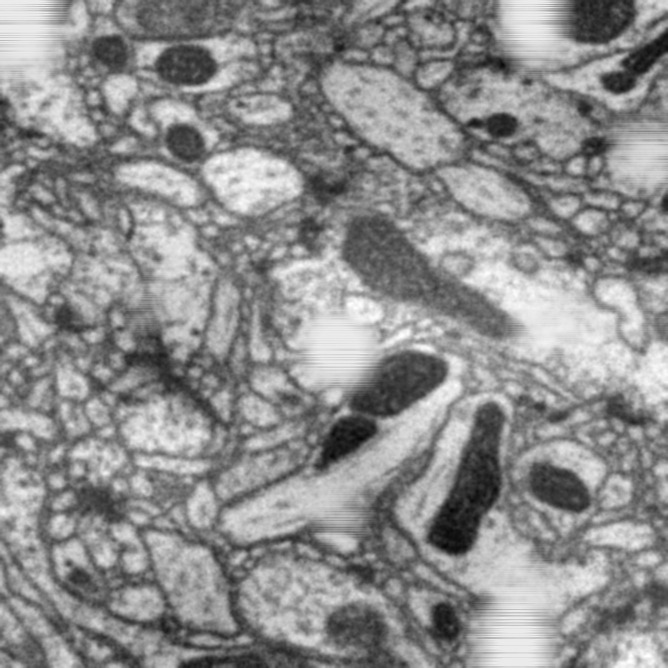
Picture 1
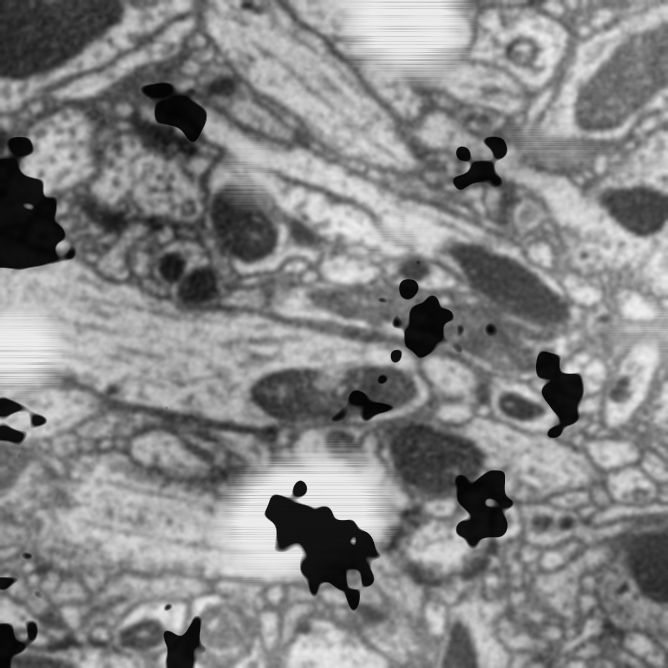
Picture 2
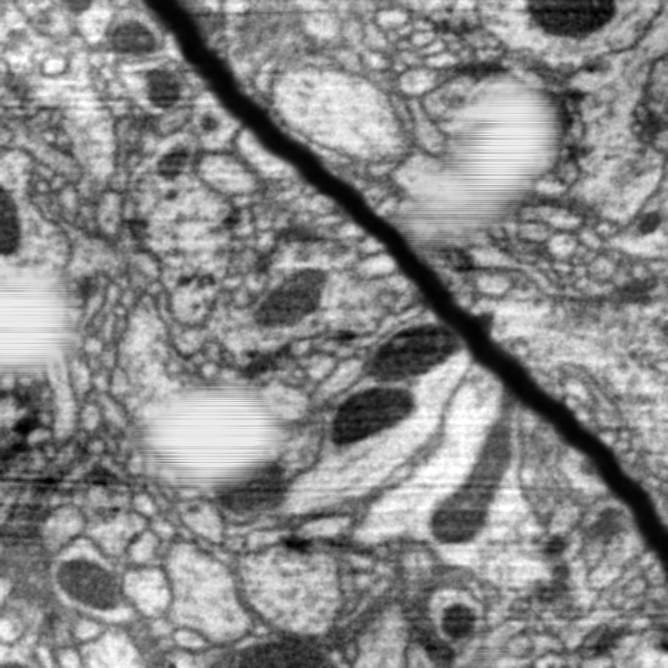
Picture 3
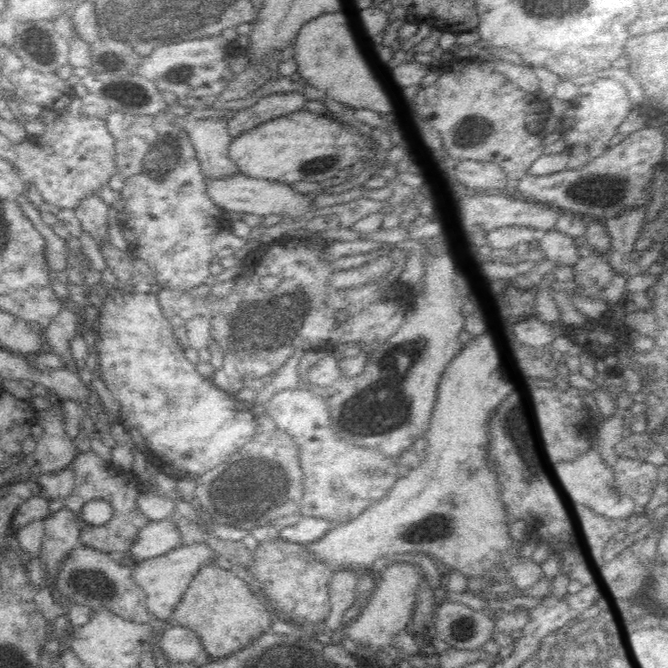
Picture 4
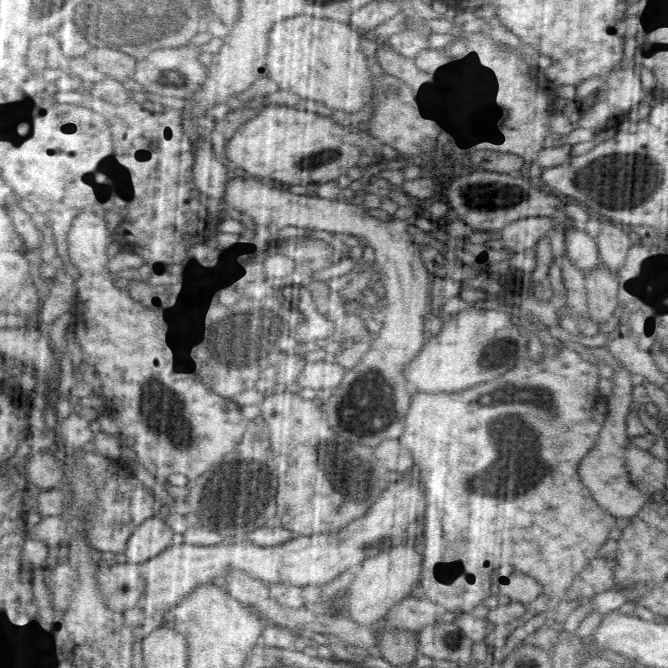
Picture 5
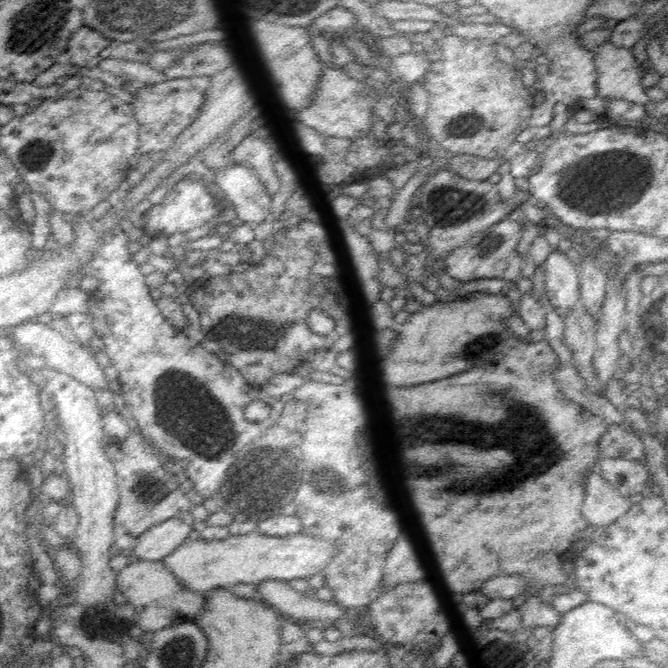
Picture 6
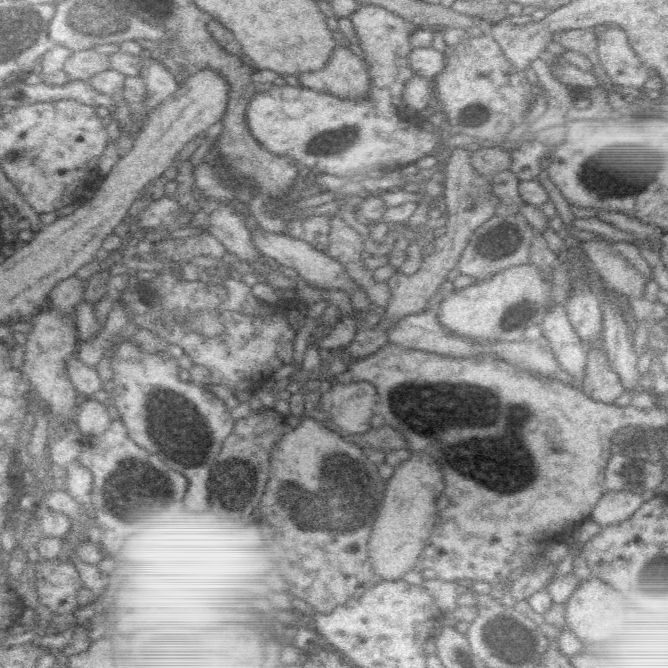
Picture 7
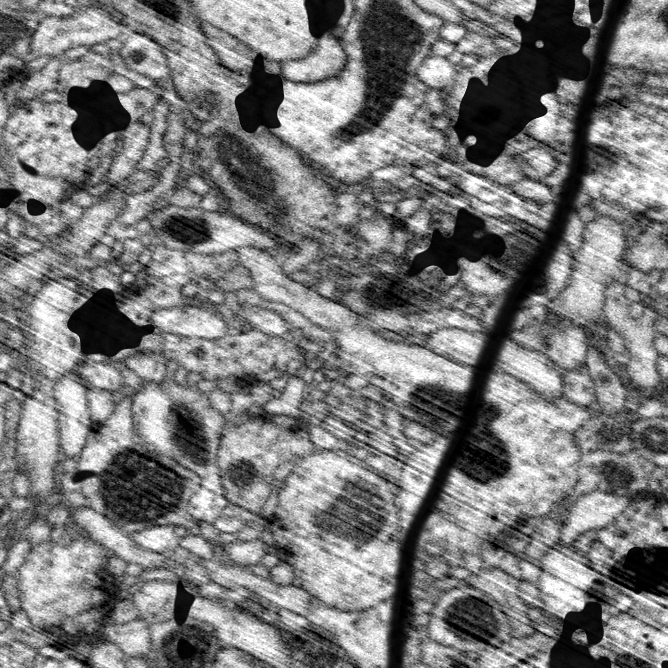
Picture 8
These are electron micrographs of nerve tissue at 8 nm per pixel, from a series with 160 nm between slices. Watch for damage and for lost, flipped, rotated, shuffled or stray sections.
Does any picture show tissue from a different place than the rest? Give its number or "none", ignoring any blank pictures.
2

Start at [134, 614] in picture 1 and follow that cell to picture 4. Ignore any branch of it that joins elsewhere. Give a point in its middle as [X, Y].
[163, 579]

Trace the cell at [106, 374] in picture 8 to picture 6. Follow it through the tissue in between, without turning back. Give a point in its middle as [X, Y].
[76, 360]

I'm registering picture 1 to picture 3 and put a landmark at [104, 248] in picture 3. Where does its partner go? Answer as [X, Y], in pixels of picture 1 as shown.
[93, 258]

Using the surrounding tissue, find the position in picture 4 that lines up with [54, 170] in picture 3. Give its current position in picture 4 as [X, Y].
[47, 179]

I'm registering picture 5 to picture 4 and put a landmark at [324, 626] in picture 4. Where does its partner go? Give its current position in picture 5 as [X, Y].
[309, 633]

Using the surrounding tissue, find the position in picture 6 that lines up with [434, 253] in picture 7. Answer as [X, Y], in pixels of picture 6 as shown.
[410, 262]

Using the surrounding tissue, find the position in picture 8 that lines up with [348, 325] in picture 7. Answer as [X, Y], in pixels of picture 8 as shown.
[364, 330]

